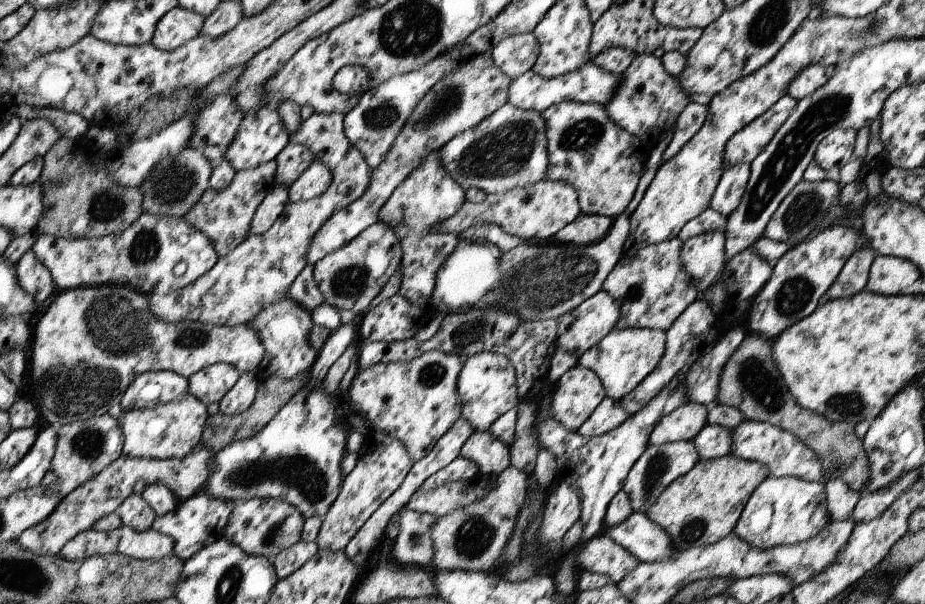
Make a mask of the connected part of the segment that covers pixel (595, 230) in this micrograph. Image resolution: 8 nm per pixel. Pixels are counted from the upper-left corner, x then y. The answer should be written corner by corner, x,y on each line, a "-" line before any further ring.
580,213
570,224
559,230
554,240
560,244
586,246
602,240
610,230
613,219
602,215

